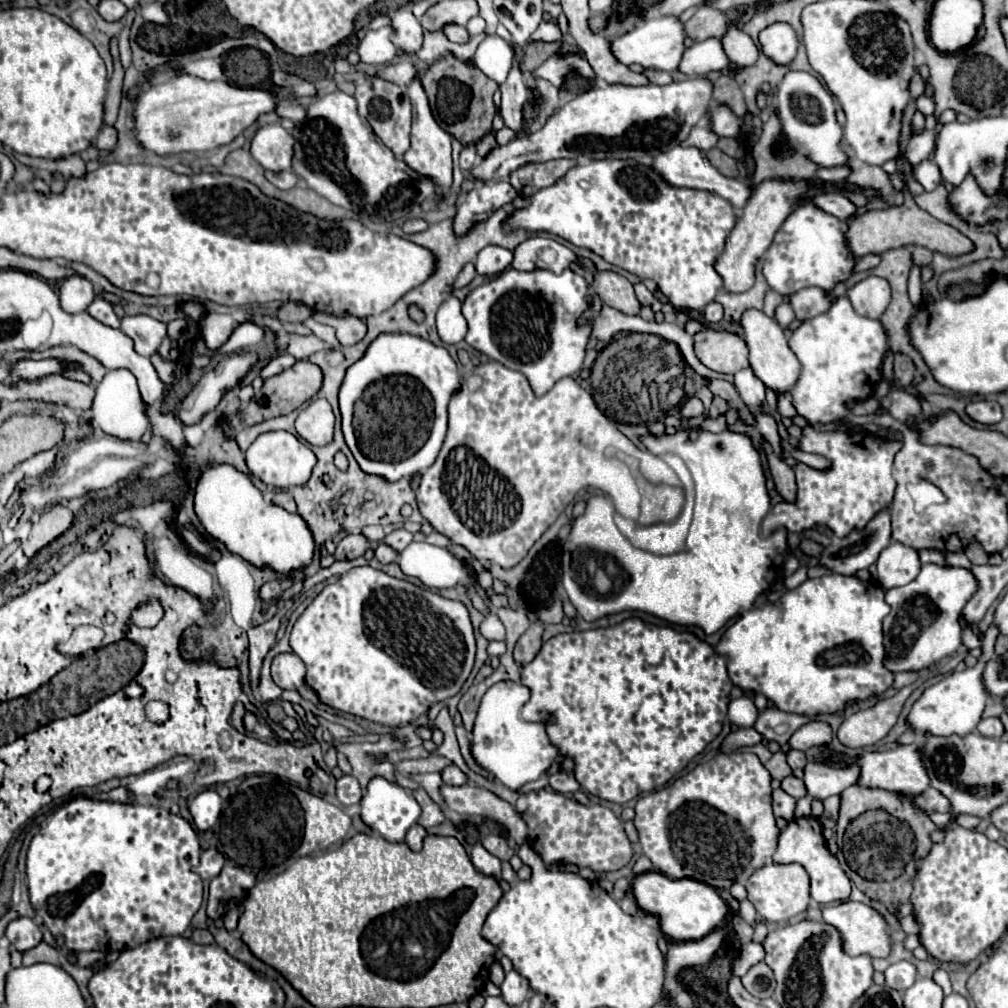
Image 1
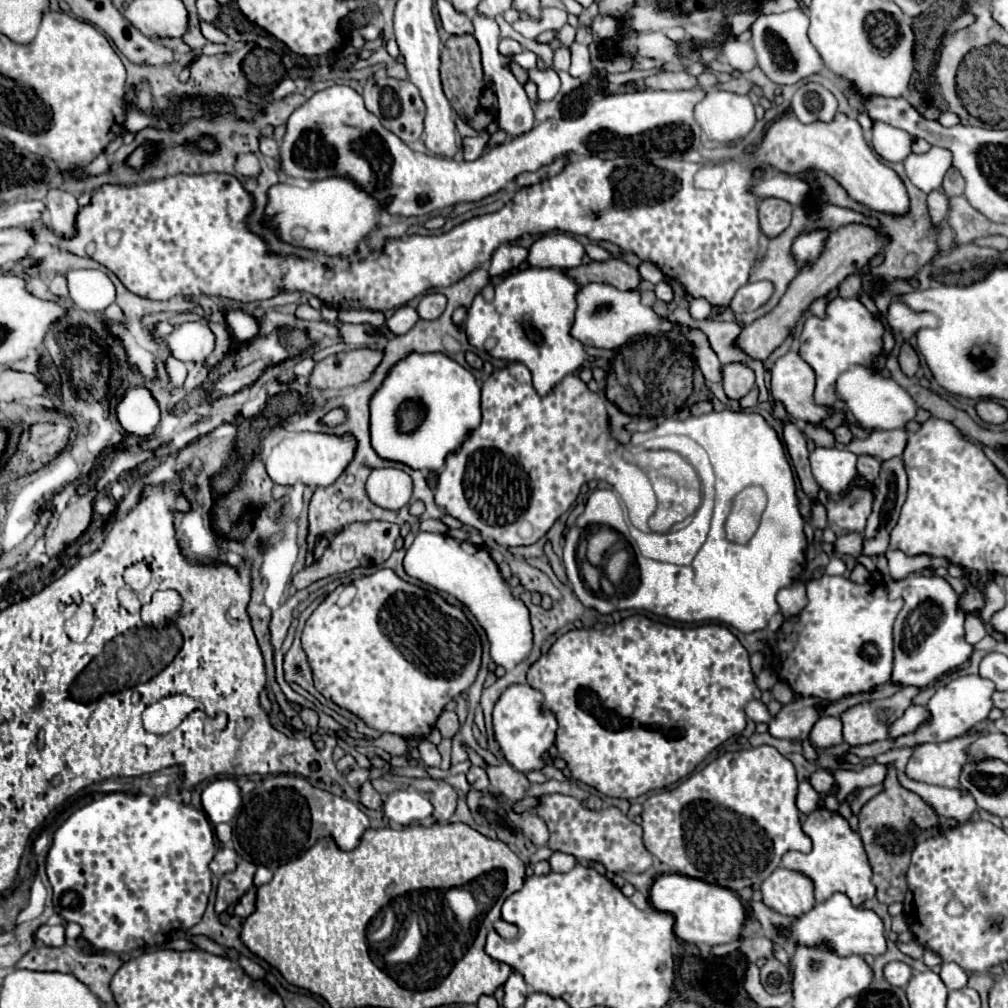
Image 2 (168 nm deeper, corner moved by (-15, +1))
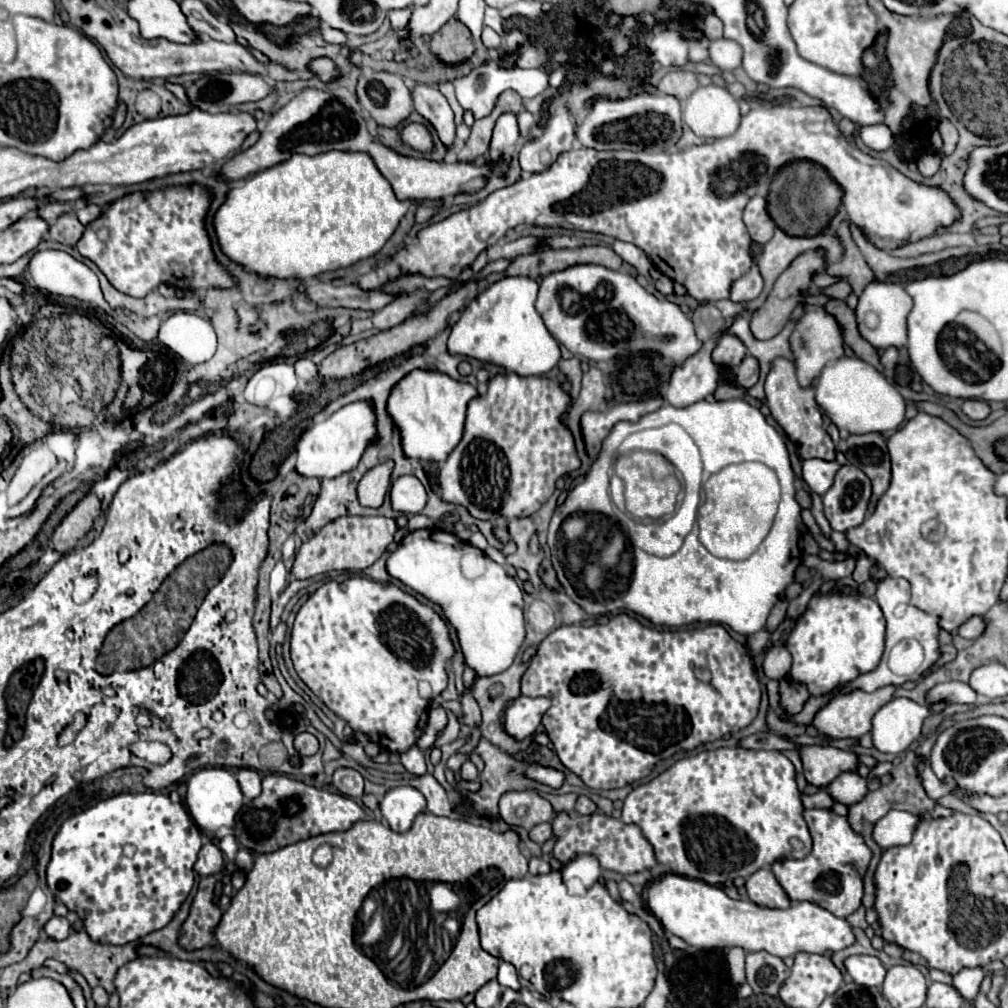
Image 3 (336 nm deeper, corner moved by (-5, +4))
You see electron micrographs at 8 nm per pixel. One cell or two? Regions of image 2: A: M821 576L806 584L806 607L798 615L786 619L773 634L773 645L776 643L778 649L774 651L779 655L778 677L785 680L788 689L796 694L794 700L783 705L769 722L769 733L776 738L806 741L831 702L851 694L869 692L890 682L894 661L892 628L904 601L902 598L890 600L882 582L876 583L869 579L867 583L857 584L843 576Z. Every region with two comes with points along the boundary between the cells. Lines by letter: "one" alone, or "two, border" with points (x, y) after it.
A: two, border (796, 695), (810, 695), (831, 701)

